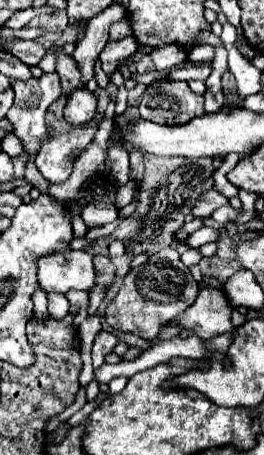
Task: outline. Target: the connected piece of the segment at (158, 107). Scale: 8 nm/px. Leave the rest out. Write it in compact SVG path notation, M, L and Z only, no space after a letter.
M164 81L150 85L140 103L142 119L166 125L182 125L204 113L204 97L194 95L186 81Z

